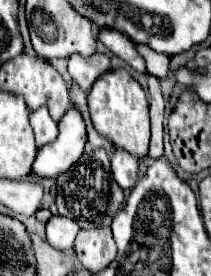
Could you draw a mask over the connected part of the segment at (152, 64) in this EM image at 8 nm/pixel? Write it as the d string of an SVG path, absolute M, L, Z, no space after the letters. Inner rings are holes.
M135 44L135 48L143 56L149 74L153 74L157 78L165 78L167 76L167 72L169 72L169 58L165 54L157 54L145 44Z

